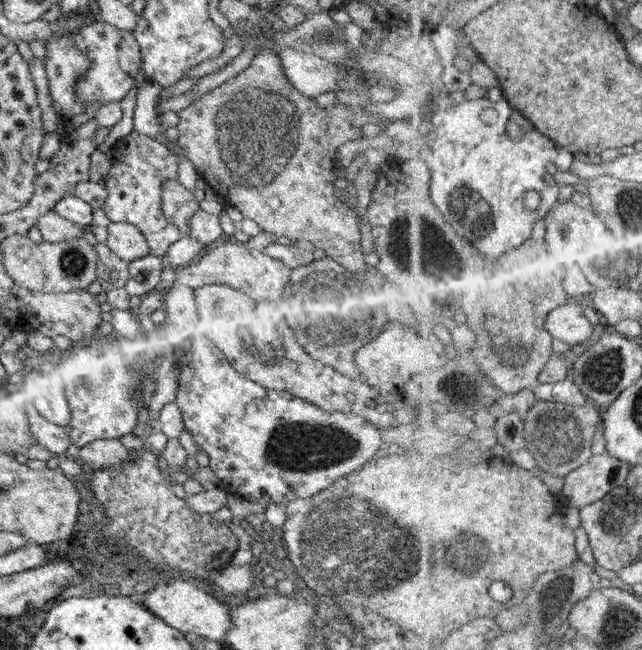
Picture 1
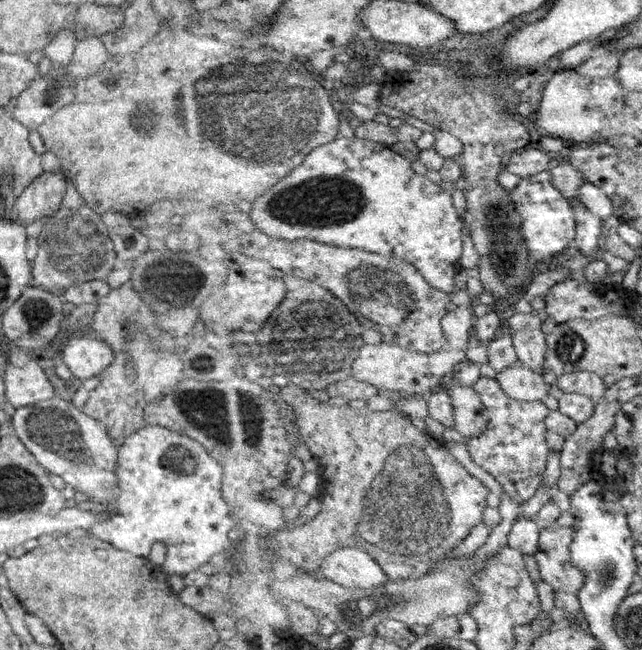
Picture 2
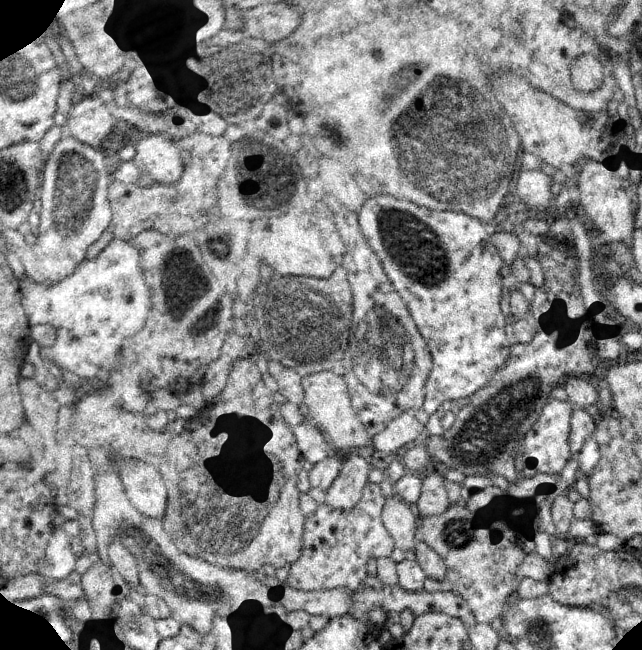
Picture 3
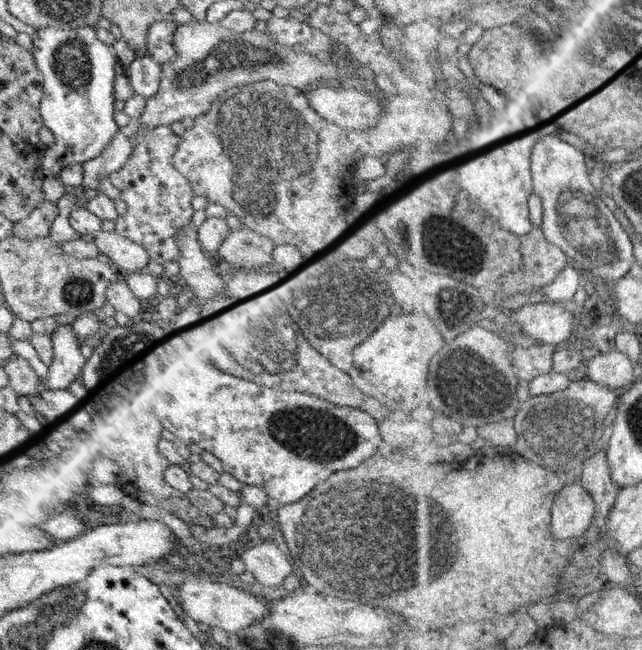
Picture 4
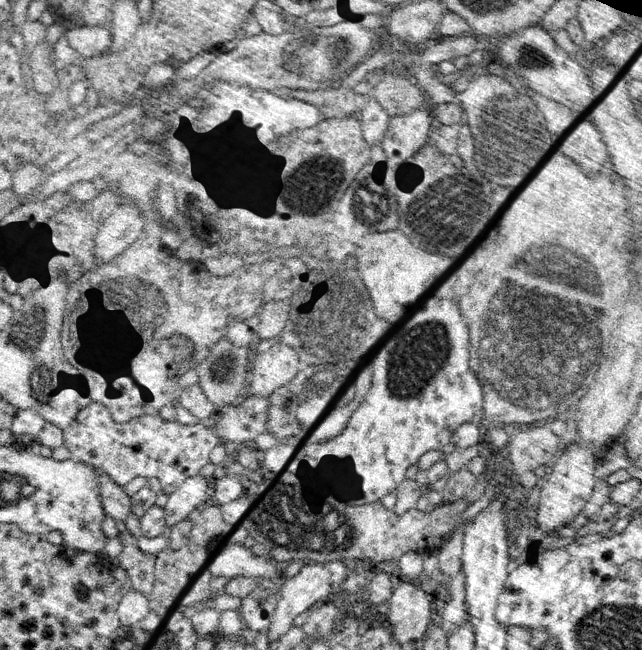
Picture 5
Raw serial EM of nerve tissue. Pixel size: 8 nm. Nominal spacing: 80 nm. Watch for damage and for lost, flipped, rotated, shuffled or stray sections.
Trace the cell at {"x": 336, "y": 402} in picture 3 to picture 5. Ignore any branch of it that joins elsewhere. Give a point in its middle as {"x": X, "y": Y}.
{"x": 272, "y": 369}

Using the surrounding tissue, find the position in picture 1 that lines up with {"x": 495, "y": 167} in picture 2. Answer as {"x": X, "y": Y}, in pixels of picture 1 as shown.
{"x": 131, "y": 456}

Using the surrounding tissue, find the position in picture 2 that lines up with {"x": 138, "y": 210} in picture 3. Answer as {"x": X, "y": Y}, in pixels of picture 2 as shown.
{"x": 119, "y": 401}

